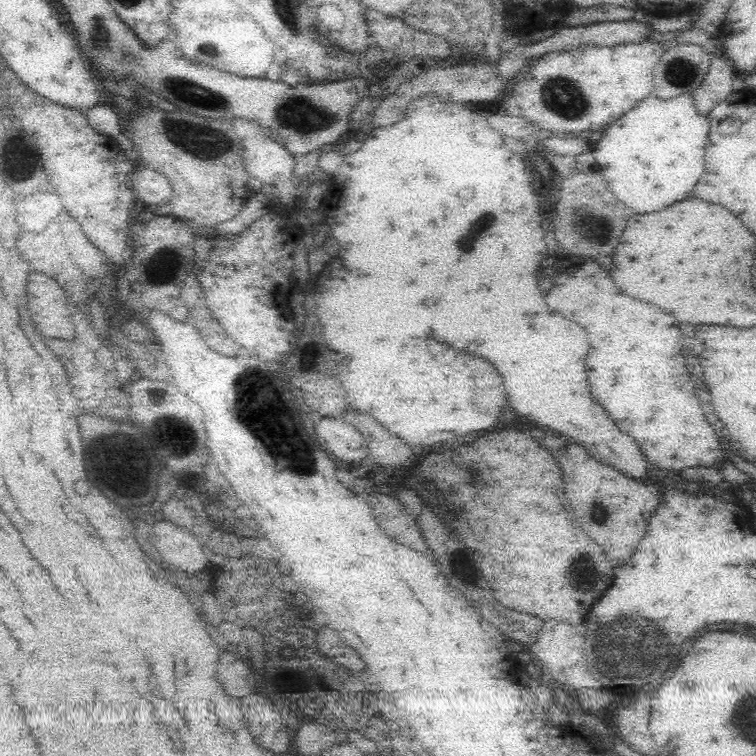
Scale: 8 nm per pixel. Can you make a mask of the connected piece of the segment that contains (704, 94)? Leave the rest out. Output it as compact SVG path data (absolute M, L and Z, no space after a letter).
M714 49L716 57L710 65L710 70L706 80L700 88L693 93L694 108L698 114L710 112L716 104L720 104L722 100L726 100L726 96L730 96L736 88L736 92L742 93L745 88L741 85L738 73L733 66L717 49Z

